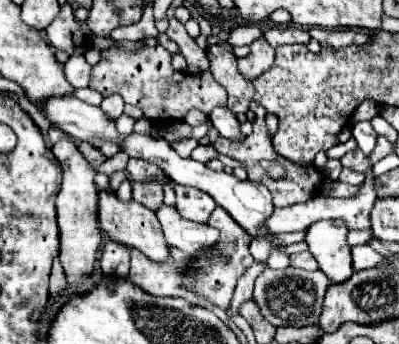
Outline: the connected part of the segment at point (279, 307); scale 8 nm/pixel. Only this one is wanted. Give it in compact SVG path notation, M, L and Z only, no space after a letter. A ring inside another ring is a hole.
M270 266L264 268L264 272L256 278L254 286L254 300L262 310L262 316L274 324L274 326L312 326L318 324L320 312L322 312L322 300L324 292L328 288L330 280L324 276L324 272L308 272L300 268L284 268L284 270L272 270ZM276 306L276 308L274 308Z

